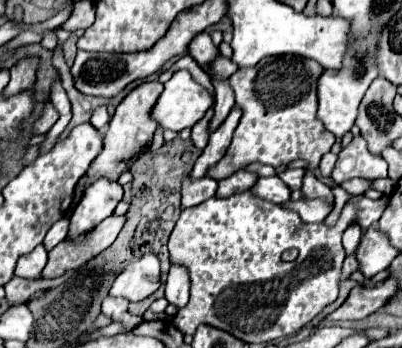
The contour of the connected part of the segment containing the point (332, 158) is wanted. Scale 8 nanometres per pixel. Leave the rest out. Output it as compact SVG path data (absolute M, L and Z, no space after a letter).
M326 153L326 155L322 157L318 169L320 169L320 175L322 175L324 179L330 179L330 181L332 181L332 169L334 169L334 163L336 163L336 155L334 155L334 153Z

